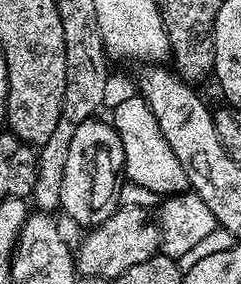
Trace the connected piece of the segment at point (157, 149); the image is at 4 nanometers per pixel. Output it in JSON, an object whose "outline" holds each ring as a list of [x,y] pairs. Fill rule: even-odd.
{"outline":[[[141,95],[133,96],[124,98],[115,107],[114,117],[112,116],[114,130],[120,135],[120,143],[126,156],[125,180],[159,195],[187,192],[184,167],[180,167],[180,159],[176,159],[172,147],[168,147],[168,139],[164,139],[156,123],[156,115],[152,115],[148,103]]]}

